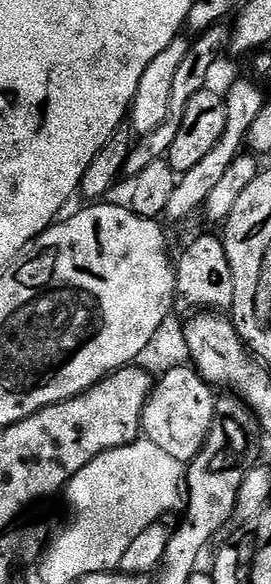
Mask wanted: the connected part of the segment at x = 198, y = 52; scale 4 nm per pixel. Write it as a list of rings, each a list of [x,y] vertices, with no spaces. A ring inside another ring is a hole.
[[[219,22],[211,26],[208,31],[201,33],[191,43],[188,54],[184,54],[184,62],[180,62],[180,66],[176,70],[176,74],[172,81],[172,98],[170,99],[170,113],[165,122],[155,129],[149,135],[143,135],[130,152],[130,157],[125,157],[124,172],[126,176],[134,176],[140,170],[144,170],[144,166],[148,166],[153,160],[165,157],[170,151],[172,138],[176,134],[176,130],[182,121],[182,109],[186,107],[186,103],[196,94],[200,94],[207,87],[206,79],[210,76],[210,67],[214,64],[214,59],[218,56],[218,48],[225,47],[228,40],[228,28],[225,23]]]

